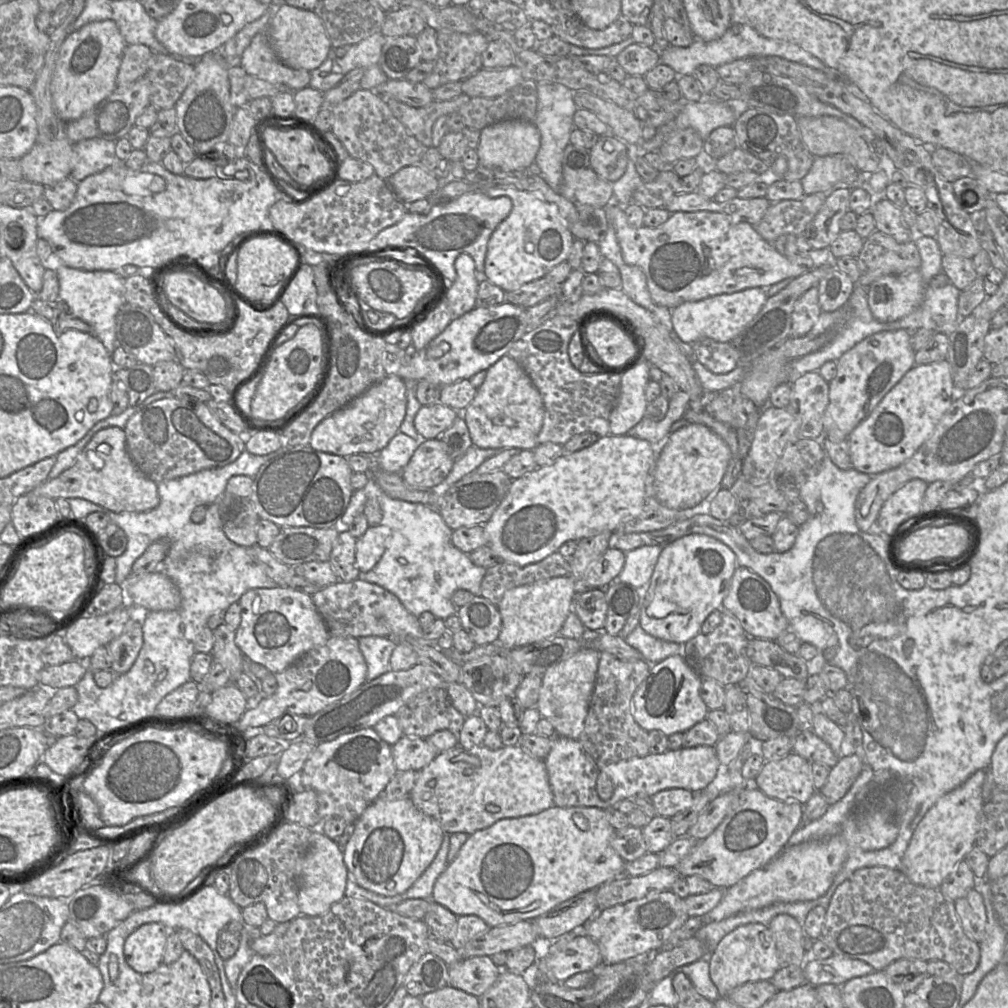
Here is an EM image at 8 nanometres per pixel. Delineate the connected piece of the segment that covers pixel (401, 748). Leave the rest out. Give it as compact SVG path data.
M403 735L392 746L392 757L397 771L420 771L438 754L427 738Z

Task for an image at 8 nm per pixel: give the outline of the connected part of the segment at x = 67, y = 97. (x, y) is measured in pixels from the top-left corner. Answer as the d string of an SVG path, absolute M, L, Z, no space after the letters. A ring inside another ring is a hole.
M113 20L88 23L67 36L59 50L51 82L54 108L62 122L81 118L115 91L126 46Z

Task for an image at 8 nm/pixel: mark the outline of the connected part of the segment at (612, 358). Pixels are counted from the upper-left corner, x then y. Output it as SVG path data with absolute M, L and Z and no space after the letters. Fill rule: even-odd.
M609 320L591 322L586 328L586 336L600 361L607 366L620 366L637 353L633 339Z

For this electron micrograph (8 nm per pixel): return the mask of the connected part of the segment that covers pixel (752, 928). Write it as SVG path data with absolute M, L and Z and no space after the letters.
M749 923L741 925L722 938L708 955L709 974L720 997L748 982L771 980L780 969L774 935L769 925Z

